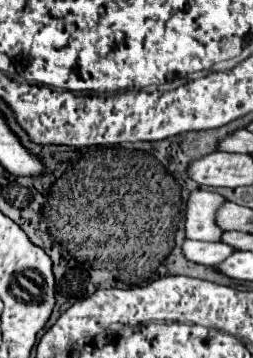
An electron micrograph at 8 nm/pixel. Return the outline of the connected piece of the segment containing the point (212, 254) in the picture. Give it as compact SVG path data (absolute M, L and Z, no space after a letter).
M184 241L182 243L182 255L184 259L198 263L198 265L218 265L218 261L224 261L234 249L228 245L222 245L220 241L206 243L206 241Z

